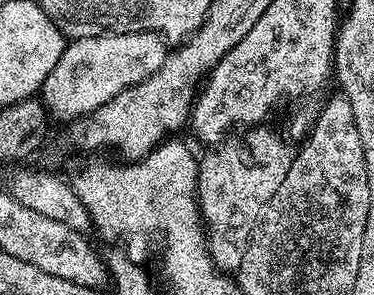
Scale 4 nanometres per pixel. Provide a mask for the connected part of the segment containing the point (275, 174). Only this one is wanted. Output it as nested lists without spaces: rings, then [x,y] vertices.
[[[250,127],[243,137],[231,136],[211,148],[198,166],[198,208],[206,231],[206,247],[215,269],[223,275],[237,274],[244,251],[262,218],[266,204],[280,191],[280,183],[294,162],[295,150],[267,127]]]

